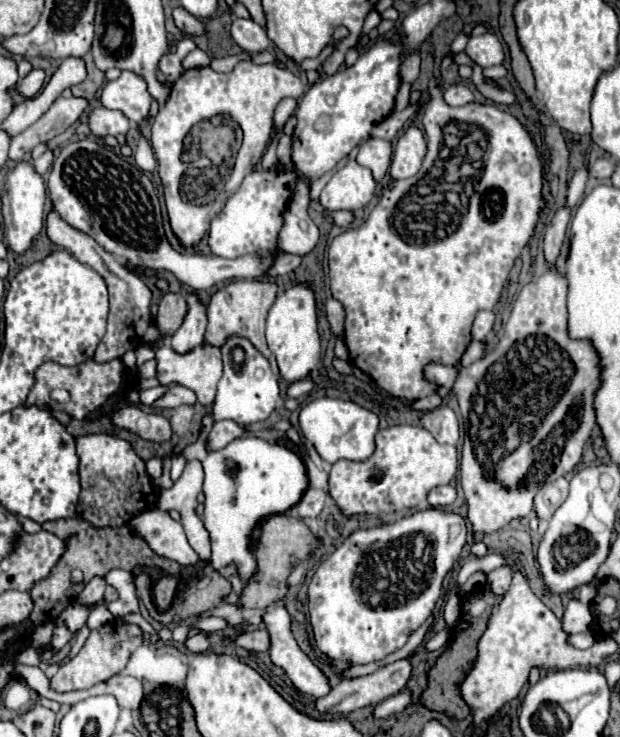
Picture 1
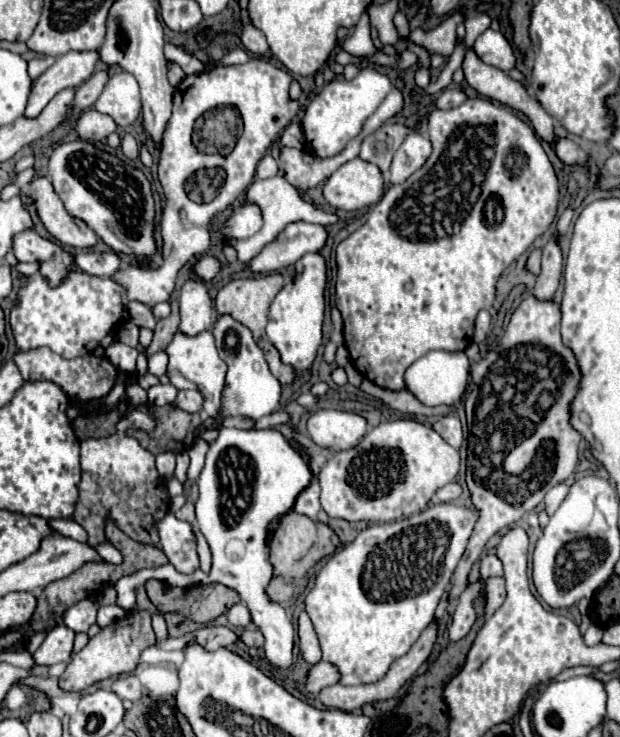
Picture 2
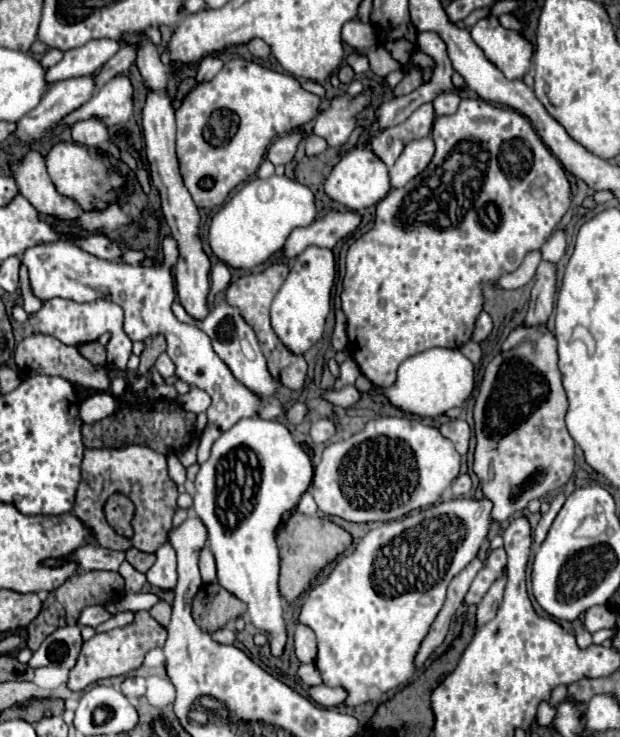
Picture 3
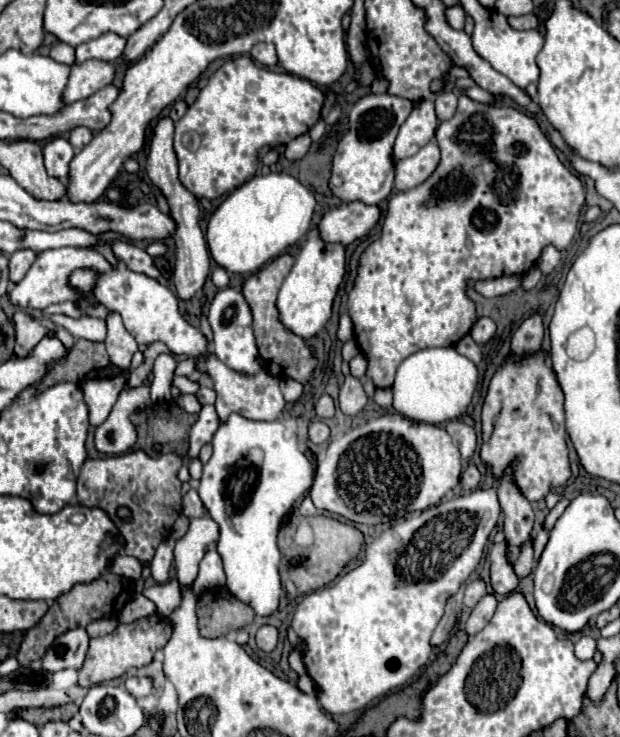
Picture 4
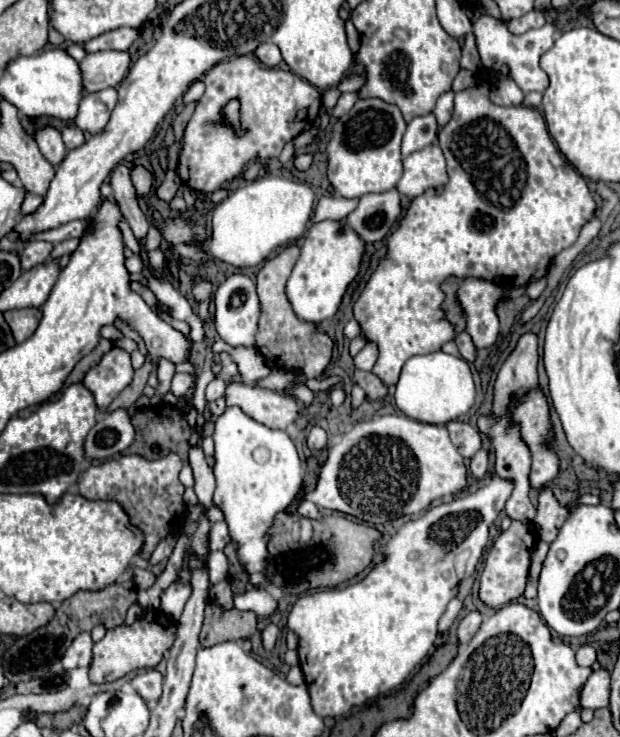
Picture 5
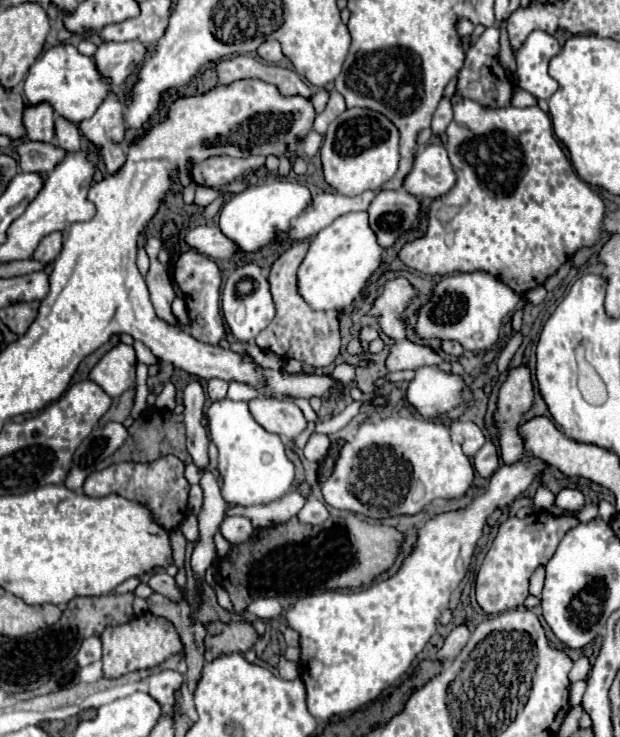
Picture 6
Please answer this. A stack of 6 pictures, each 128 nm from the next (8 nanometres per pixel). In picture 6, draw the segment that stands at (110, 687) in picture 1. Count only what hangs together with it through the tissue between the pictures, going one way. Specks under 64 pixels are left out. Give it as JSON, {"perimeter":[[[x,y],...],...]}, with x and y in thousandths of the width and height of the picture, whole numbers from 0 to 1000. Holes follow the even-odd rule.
{"perimeter":[[[261,909],[235,920],[239,925],[239,942],[252,947],[268,966],[277,963],[277,955],[284,955],[284,939],[297,931],[297,917],[284,909]]]}

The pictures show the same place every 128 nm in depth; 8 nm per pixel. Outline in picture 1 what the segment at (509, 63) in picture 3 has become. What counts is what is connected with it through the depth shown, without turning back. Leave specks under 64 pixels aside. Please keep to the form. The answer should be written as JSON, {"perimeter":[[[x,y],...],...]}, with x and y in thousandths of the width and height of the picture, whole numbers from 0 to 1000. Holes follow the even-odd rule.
{"perimeter":[[[784,43],[777,49],[765,49],[755,54],[752,62],[752,73],[777,92],[790,92],[790,90],[803,90],[813,84],[813,65],[810,57],[800,52],[800,46]]]}

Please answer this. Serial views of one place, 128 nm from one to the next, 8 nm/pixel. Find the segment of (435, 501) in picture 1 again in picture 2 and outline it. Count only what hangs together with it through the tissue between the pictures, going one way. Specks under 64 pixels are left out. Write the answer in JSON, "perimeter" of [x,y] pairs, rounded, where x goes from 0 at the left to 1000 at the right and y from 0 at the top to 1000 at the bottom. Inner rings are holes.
{"perimeter":[[[726,654],[726,657],[719,657],[716,662],[710,662],[706,668],[703,668],[703,681],[729,681],[729,678],[735,678],[739,673],[745,670],[745,659],[739,657],[739,654]]]}

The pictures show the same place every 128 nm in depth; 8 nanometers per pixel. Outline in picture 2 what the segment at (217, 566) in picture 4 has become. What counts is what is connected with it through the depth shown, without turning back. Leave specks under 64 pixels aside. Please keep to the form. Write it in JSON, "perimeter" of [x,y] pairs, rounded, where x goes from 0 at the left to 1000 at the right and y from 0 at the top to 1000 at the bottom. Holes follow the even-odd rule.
{"perimeter":[[[313,714],[313,722],[316,722],[316,730],[319,730],[319,756],[323,763],[323,773],[335,779],[335,776],[339,776],[339,763],[342,763],[342,757],[339,757],[339,744],[335,744],[335,735],[329,733],[329,727],[323,725],[319,714]]]}

